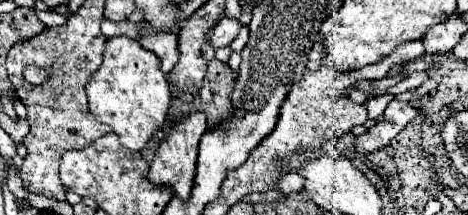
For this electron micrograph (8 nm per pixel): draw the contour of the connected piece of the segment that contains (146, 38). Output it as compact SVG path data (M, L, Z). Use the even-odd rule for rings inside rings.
M144 33L138 37L138 43L148 51L156 53L162 61L162 73L168 75L178 61L178 39L172 33Z

